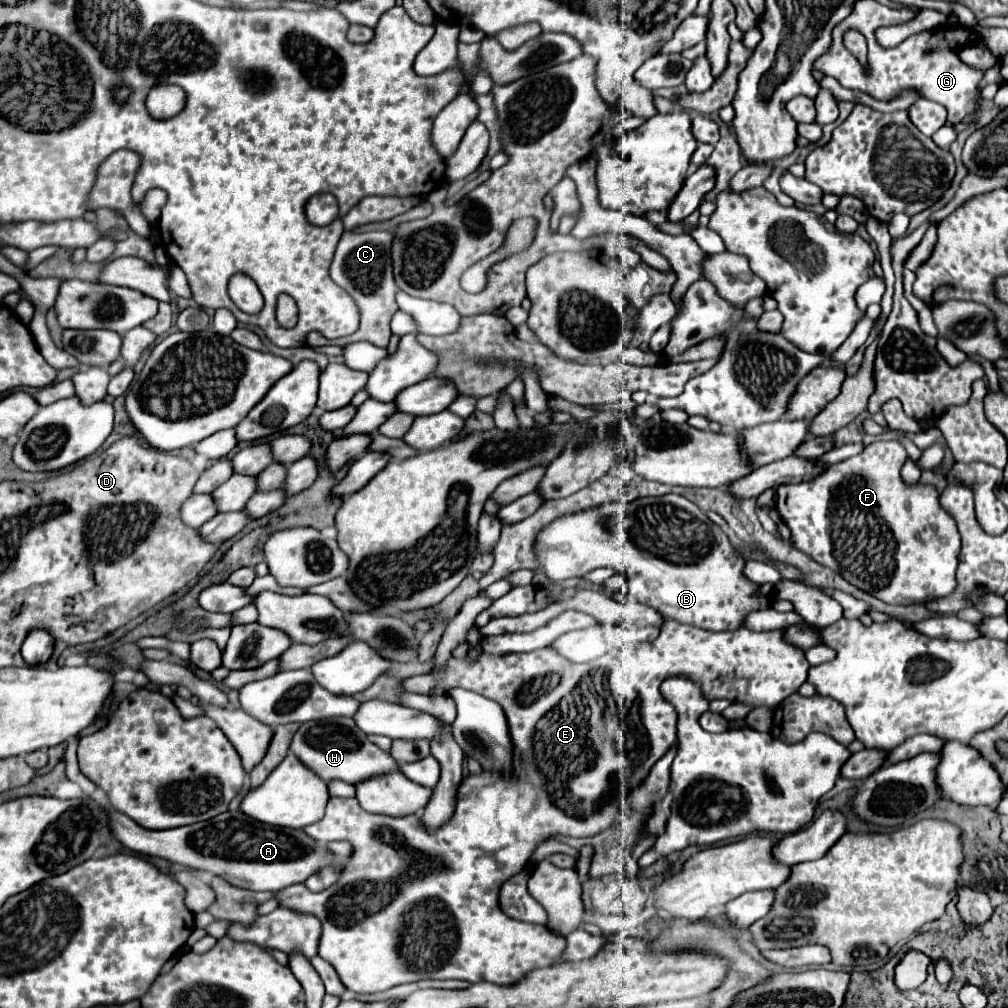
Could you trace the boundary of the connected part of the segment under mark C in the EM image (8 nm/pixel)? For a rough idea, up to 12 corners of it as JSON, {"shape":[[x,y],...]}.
{"shape":[[344,231],[330,277],[360,329],[338,345],[382,349],[398,309],[392,233]]}

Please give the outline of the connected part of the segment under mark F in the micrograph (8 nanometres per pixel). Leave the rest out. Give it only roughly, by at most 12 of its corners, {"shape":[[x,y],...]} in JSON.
{"shape":[[874,441],[780,485],[792,547],[892,605],[956,591],[960,535]]}

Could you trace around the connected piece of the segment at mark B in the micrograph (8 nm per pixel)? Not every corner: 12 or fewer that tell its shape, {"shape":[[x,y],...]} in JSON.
{"shape":[[690,499],[540,529],[554,581],[598,567],[670,619],[736,631],[770,595]]}

